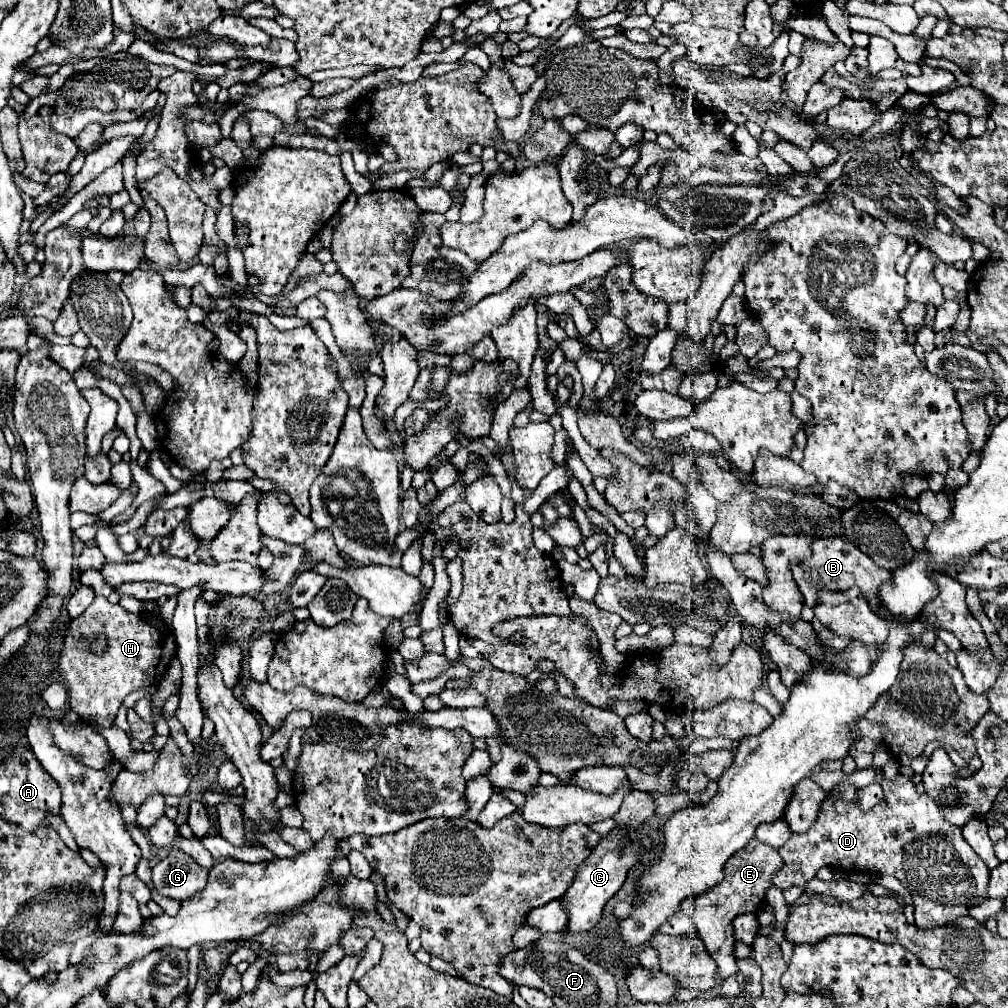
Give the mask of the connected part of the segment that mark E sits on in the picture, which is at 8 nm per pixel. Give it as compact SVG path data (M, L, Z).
M759 840L749 842L745 850L739 850L729 858L725 866L725 878L709 888L705 894L695 898L695 926L699 930L699 936L703 938L707 950L711 952L713 960L717 962L717 978L727 980L729 976L737 974L737 962L733 952L735 938L731 936L731 920L737 914L745 912L757 912L759 906L765 902L765 890L771 886L771 874L775 874L781 868L781 856L775 848L761 844Z

